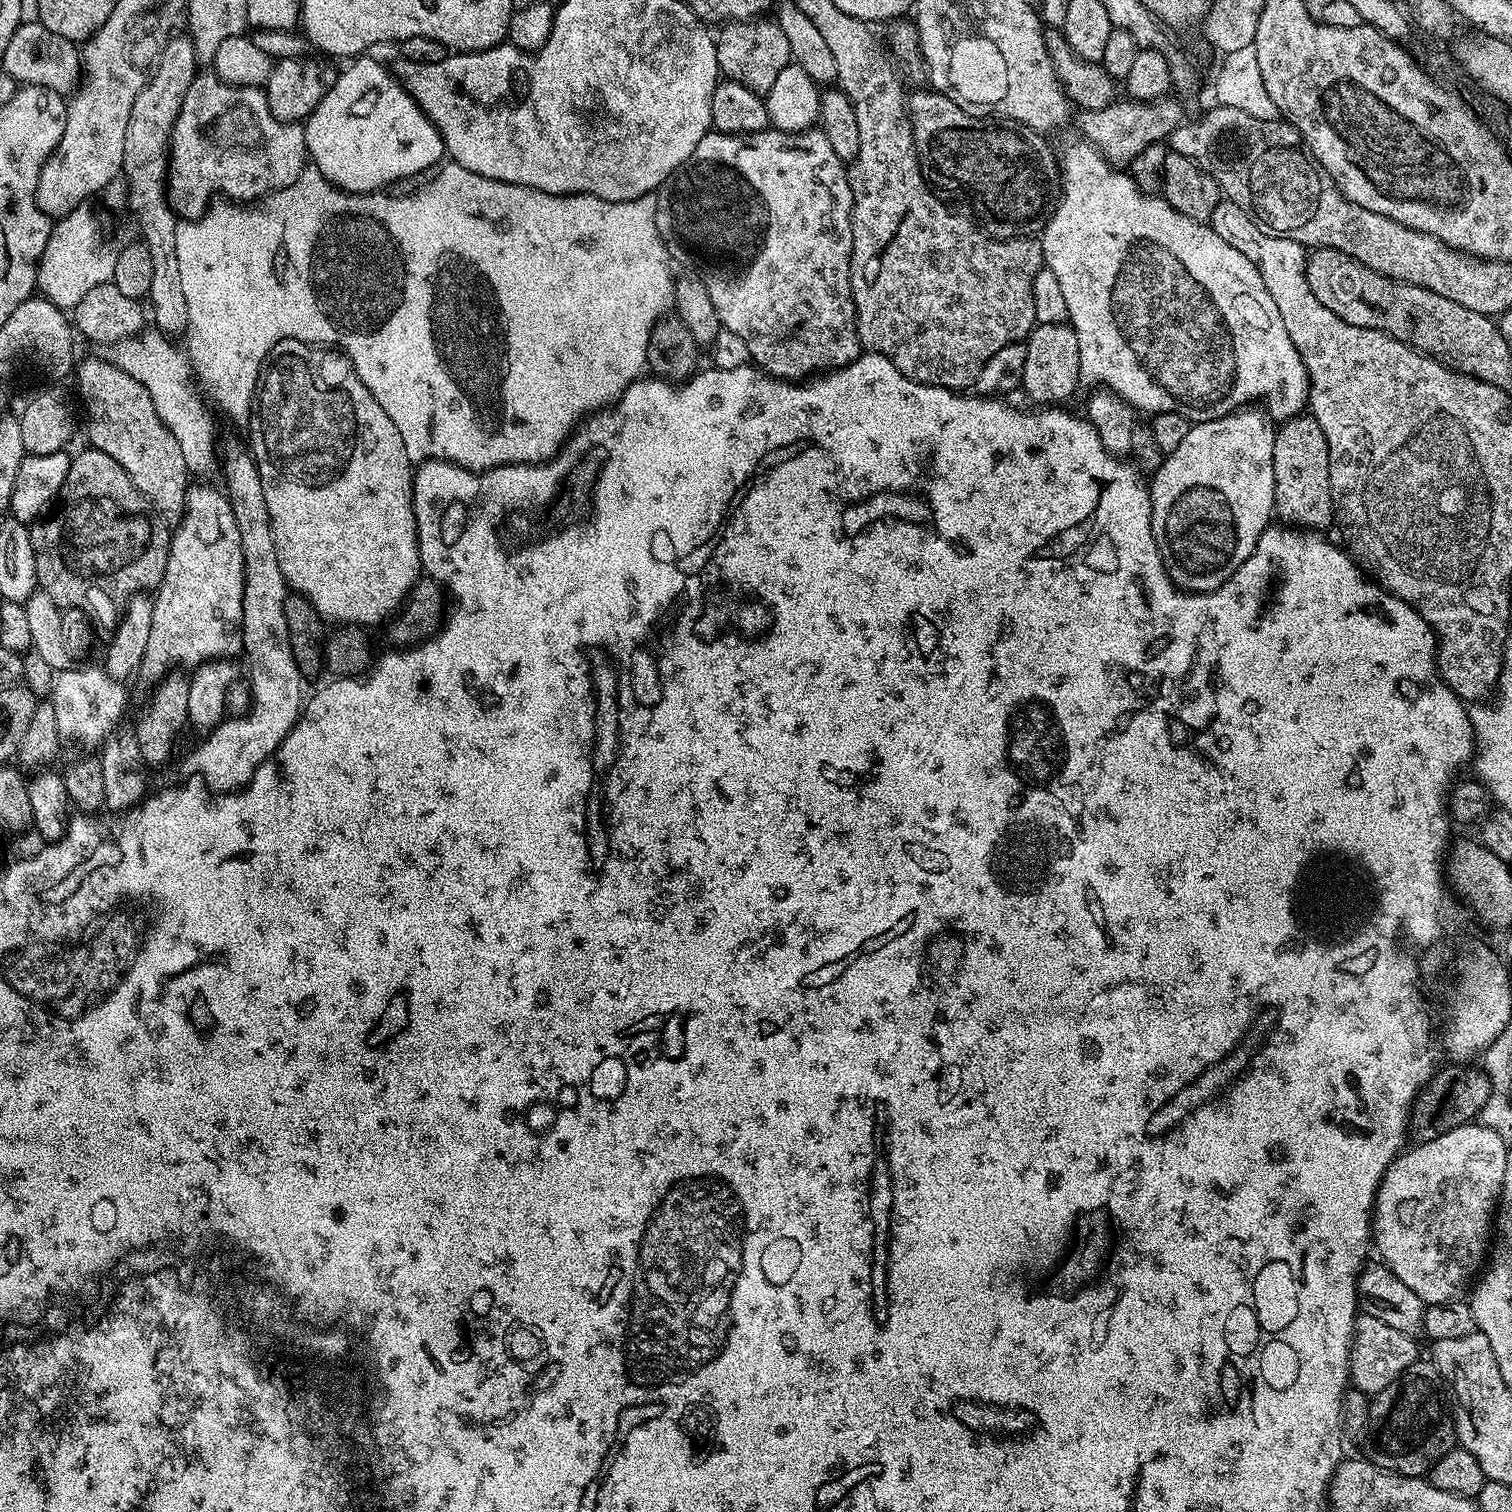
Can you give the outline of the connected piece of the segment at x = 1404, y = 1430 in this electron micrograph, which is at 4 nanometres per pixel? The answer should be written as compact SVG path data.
M1417 1359L1400 1379L1375 1393L1368 1406L1367 1459L1402 1476L1427 1477L1449 1450L1457 1447L1456 1417L1440 1372L1427 1359Z

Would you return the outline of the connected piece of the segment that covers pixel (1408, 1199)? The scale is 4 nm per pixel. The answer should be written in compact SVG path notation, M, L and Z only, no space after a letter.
M1479 1122L1463 1124L1446 1134L1442 1134L1438 1138L1417 1143L1415 1145L1417 1148L1413 1152L1411 1150L1401 1152L1396 1157L1396 1161L1389 1166L1380 1183L1380 1189L1376 1192L1374 1217L1372 1219L1375 1243L1380 1243L1380 1248L1386 1255L1396 1256L1393 1260L1390 1260L1390 1267L1393 1274L1398 1278L1402 1278L1402 1282L1406 1282L1406 1286L1410 1286L1410 1290L1414 1290L1414 1294L1418 1294L1418 1298L1422 1298L1425 1305L1441 1304L1447 1300L1457 1299L1463 1293L1460 1291L1464 1287L1467 1289L1473 1277L1481 1271L1482 1261L1489 1255L1490 1237L1494 1232L1494 1217L1498 1211L1500 1191L1504 1185L1504 1175L1506 1174L1506 1154L1510 1151L1509 1145L1504 1144L1507 1144L1505 1137L1499 1136L1494 1130L1490 1130L1484 1124Z

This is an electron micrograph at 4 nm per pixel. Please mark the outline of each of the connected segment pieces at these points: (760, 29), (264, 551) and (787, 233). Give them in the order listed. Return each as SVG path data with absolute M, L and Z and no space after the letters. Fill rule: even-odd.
M757 18L751 20L733 20L725 23L715 37L718 66L727 79L754 90L754 94L767 96L770 86L782 74L785 66L792 63L790 41L776 25L775 19ZM724 28L724 29L722 29Z
M247 447L236 448L228 457L223 457L224 484L230 506L234 510L234 519L238 525L238 534L242 537L242 558L244 559L244 598L242 618L244 622L243 655L248 655L248 673L246 679L252 690L252 703L244 716L229 715L221 720L217 728L211 729L208 736L184 761L180 768L188 778L199 778L213 793L235 792L249 784L252 775L278 750L280 743L288 737L289 730L295 726L302 715L302 705L306 692L300 687L306 680L300 675L298 664L291 650L290 629L286 624L285 601L290 593L288 583L284 581L282 568L278 566L278 550L274 550L274 534L270 526L270 510L266 510L266 494L262 494L262 478L256 469L256 462Z
M769 126L763 132L735 136L710 130L702 142L698 142L694 154L690 154L690 158L686 158L686 162L675 168L670 178L660 185L655 198L658 234L669 257L677 265L685 264L688 267L685 269L698 274L714 302L721 325L734 330L734 334L746 342L749 357L769 376L789 382L804 382L813 374L841 368L862 355L856 329L856 303L852 297L852 182L848 179L845 161L836 157L823 131L779 132Z

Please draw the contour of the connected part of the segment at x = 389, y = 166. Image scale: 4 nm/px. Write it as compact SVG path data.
M364 54L353 59L349 63L352 65L337 75L334 86L330 86L322 102L318 102L303 125L311 163L335 188L341 188L343 192L378 192L387 189L387 184L395 180L416 176L427 168L435 169L446 156L440 131L430 122L430 118L426 118L424 111L416 105L412 95L395 75L368 56L371 55Z

